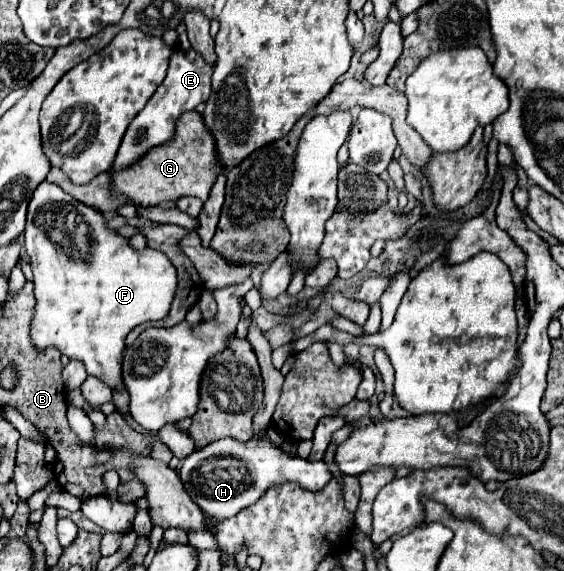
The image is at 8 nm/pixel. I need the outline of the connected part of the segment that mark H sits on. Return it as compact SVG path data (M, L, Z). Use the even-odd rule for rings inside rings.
M269 428L263 430L263 436L253 436L251 440L247 440L247 444L223 438L219 442L207 444L207 448L195 450L183 460L179 474L185 490L189 492L193 502L203 508L205 514L217 520L225 520L235 516L239 510L255 504L275 484L297 482L301 488L317 492L331 480L331 472L323 460L313 462L307 458L291 456L269 440L267 430Z

